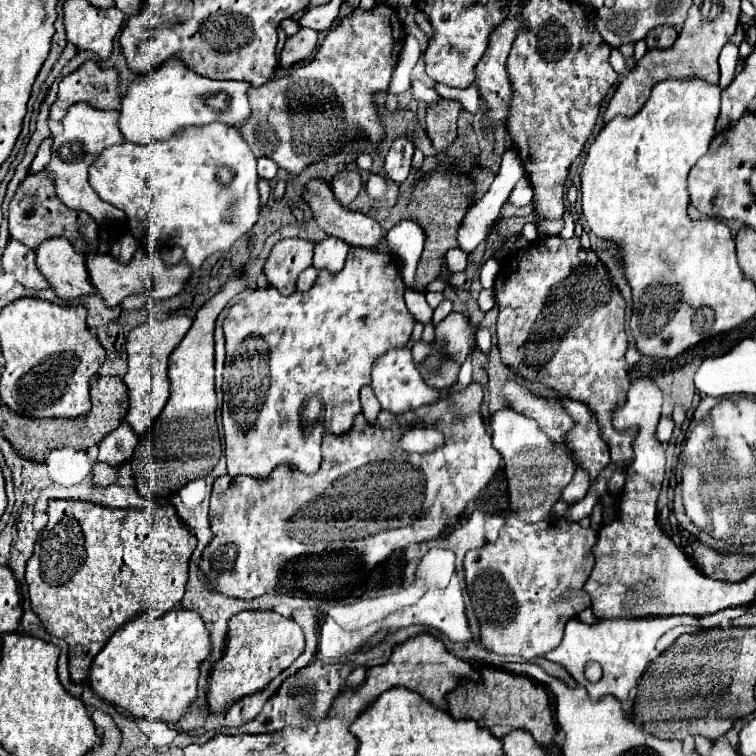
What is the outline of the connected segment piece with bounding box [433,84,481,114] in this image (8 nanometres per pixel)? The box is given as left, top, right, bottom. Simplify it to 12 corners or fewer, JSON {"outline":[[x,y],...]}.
{"outline":[[441,84],[433,86],[443,98],[459,100],[461,106],[477,114],[479,92],[475,86],[459,90]]}

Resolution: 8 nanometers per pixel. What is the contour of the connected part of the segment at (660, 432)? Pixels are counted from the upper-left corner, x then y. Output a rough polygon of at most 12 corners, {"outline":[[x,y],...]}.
{"outline":[[661,418],[657,438],[667,444],[673,428],[673,418]]}

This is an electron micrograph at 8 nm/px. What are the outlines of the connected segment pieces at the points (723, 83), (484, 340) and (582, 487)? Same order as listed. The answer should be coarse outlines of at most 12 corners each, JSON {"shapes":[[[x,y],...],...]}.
{"shapes":[[[727,44],[719,56],[719,88],[725,90],[739,64],[739,48]],[[481,328],[477,332],[477,348],[485,356],[491,352],[491,334]],[[577,466],[573,480],[563,490],[567,504],[583,500],[589,486],[589,474]]]}

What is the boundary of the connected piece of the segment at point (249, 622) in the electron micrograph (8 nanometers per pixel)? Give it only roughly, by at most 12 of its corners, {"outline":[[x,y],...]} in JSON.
{"outline":[[273,610],[229,620],[207,704],[227,710],[263,690],[305,648]]}

